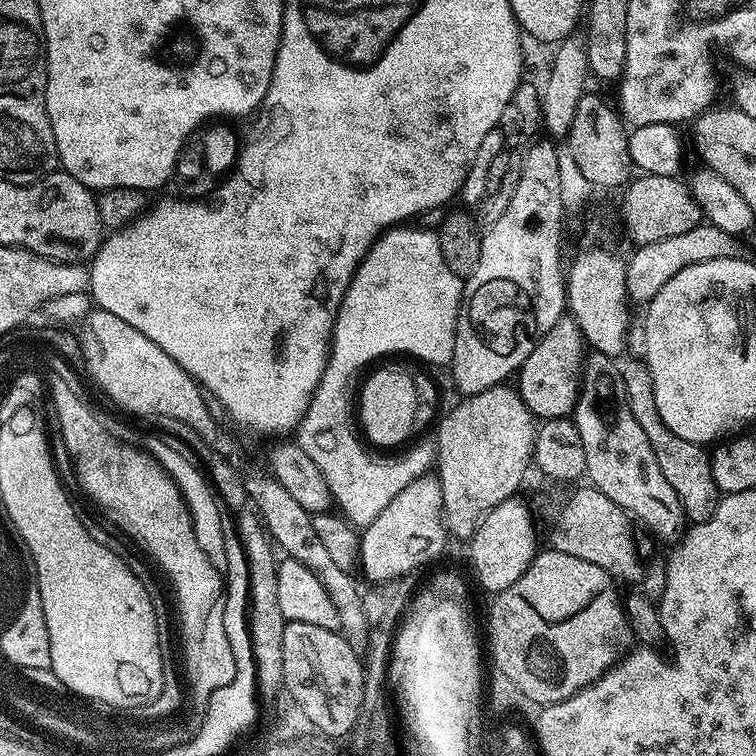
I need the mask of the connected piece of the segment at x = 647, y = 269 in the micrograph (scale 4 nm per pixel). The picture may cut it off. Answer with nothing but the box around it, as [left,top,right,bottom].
[624,222,737,306]

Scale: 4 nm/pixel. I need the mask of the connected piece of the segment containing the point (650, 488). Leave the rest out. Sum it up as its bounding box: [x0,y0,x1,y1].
[574,350,686,541]

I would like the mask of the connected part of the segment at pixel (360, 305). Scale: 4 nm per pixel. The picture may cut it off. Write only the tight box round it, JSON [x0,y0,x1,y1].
[298,226,446,526]

